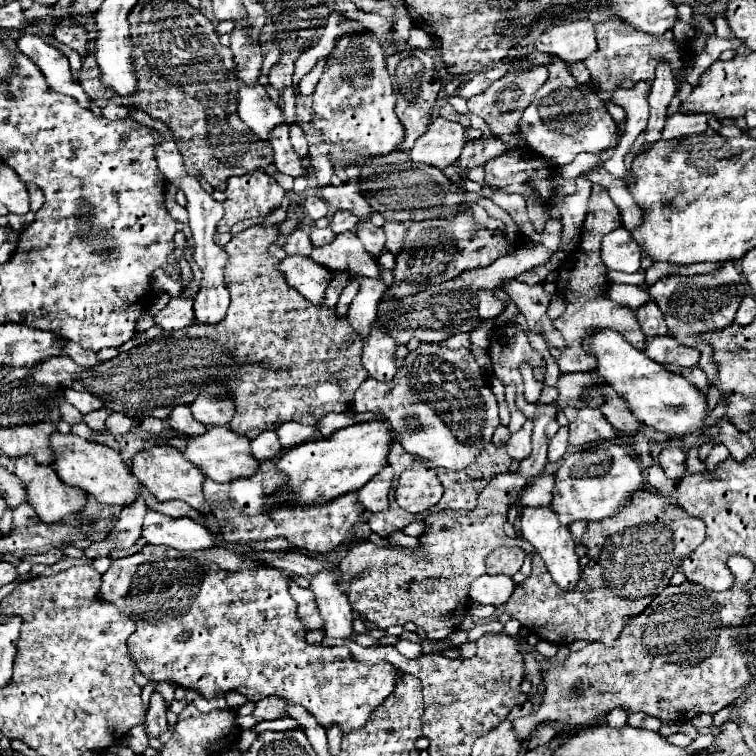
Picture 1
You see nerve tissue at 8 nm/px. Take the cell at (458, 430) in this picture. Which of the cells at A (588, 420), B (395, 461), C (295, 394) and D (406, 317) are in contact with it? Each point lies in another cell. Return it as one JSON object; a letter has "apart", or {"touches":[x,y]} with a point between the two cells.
{"A":"apart","B":{"touches":[407,451]},"C":{"touches":[355,392]},"D":{"touches":[429,342]}}

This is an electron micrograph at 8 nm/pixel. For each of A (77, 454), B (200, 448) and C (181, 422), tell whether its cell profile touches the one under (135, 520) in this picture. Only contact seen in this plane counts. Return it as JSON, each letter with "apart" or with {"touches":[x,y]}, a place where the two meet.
{"A":{"touches":[133,502]},"B":"apart","C":"apart"}

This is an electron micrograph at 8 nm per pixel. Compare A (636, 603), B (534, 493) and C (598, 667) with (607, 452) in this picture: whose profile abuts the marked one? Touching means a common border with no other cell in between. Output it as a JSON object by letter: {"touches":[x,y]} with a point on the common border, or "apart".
{"A":{"touches":[620,509]},"B":{"touches":[552,490]},"C":"apart"}

